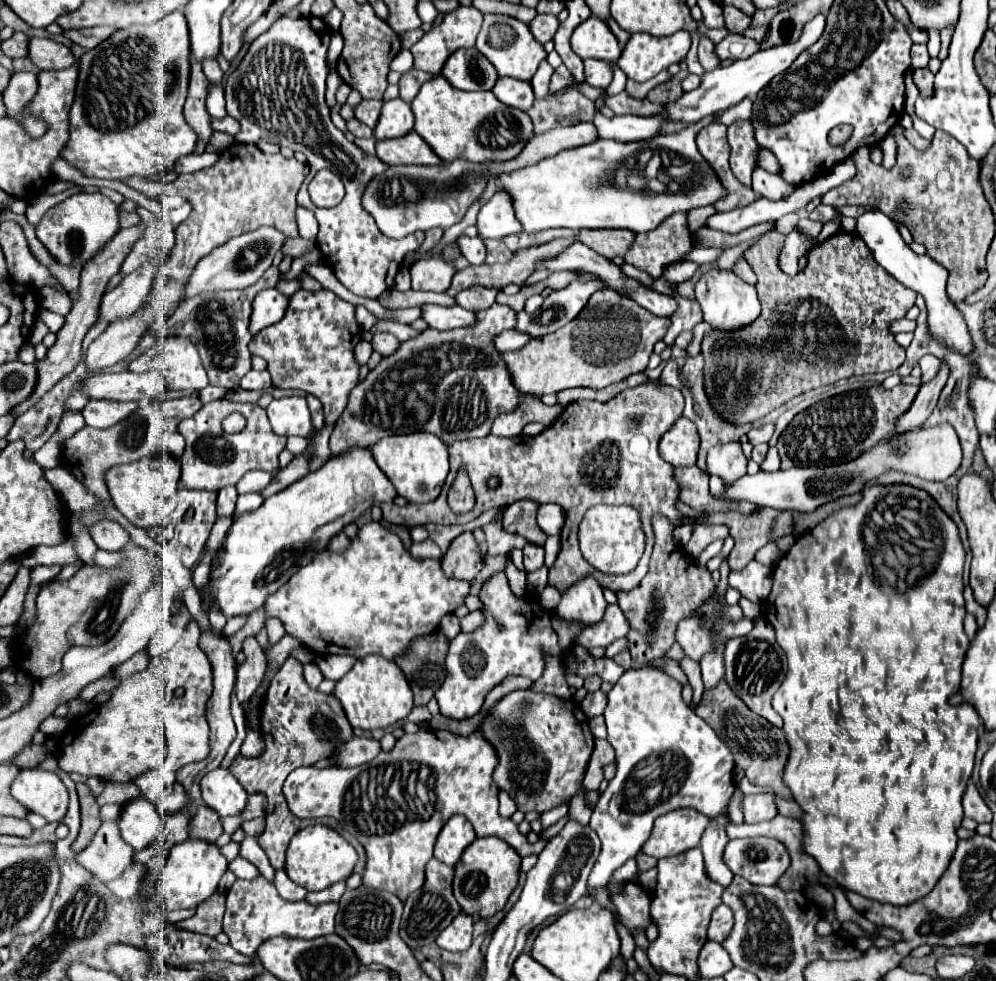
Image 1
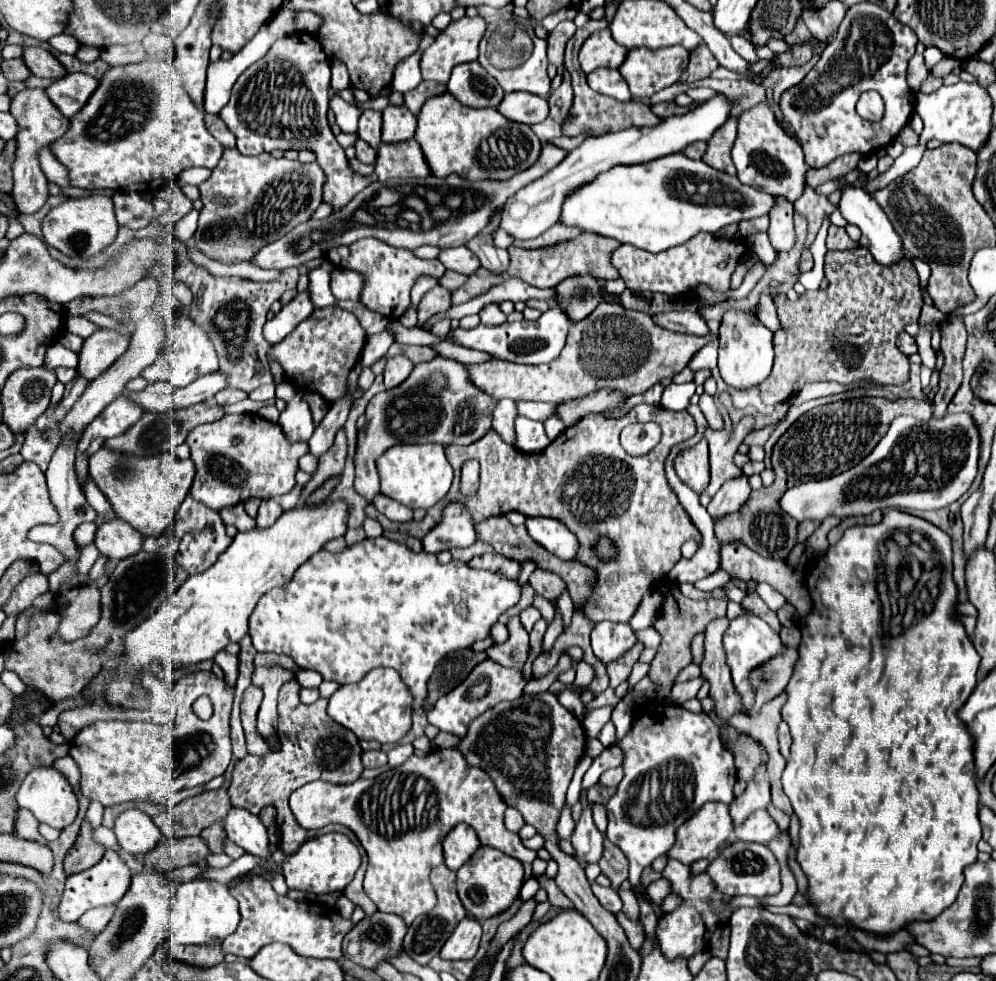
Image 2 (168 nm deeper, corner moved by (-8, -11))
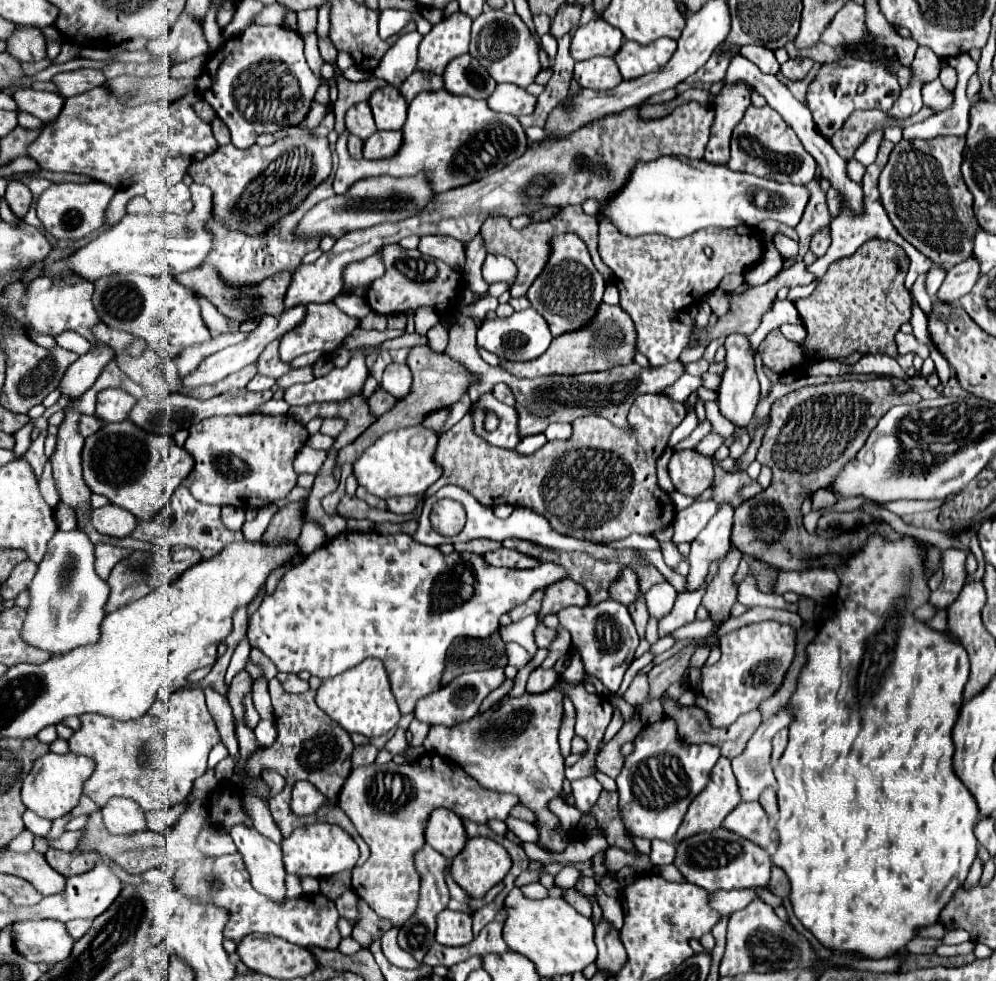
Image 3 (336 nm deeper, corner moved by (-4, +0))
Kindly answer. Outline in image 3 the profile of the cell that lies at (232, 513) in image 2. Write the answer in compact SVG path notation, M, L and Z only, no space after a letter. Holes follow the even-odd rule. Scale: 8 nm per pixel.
M269 504L269 506L263 506L257 514L255 520L251 522L245 522L243 524L243 534L247 540L259 540L263 536L263 532L267 530L267 524L271 520L271 516L277 512L277 506L275 504Z

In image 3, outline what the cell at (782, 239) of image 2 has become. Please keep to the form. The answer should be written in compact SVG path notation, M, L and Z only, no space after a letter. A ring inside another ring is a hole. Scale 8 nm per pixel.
M777 234L777 236L773 236L773 242L775 242L775 246L777 246L777 250L781 252L783 258L789 258L789 256L797 254L797 242L791 240L789 236Z

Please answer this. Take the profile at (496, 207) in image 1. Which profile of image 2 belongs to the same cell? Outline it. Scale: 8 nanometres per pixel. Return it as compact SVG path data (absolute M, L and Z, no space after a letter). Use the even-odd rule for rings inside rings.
M713 95L707 99L701 107L689 111L681 117L669 117L657 127L631 127L623 129L619 133L607 133L599 137L585 139L577 149L573 149L555 169L551 169L541 179L525 185L515 195L511 195L505 203L501 229L505 229L515 239L535 239L549 227L553 227L559 221L559 211L563 205L563 199L571 195L571 191L577 191L583 187L583 183L591 183L595 175L609 171L617 165L633 165L633 163L647 163L653 159L659 159L663 155L679 153L687 145L695 141L709 141L711 135L727 121L729 117L729 101L723 95Z

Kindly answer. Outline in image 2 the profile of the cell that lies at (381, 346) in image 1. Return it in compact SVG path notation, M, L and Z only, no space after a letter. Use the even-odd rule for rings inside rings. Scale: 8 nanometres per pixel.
M397 355L397 357L391 357L387 359L387 367L385 367L385 389L391 389L391 387L399 387L399 383L403 383L403 379L407 379L407 375L411 375L413 371L413 363L403 357L403 355Z

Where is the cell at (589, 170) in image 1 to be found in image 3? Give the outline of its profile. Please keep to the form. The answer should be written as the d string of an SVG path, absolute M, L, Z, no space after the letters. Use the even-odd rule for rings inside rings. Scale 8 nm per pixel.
M661 156L649 162L639 160L625 186L607 200L587 198L581 206L591 216L605 216L611 220L625 236L663 234L669 238L683 238L709 226L757 226L765 218L795 228L803 216L807 196L809 192L803 186L779 184L747 172L733 172L727 166L711 164L707 160Z

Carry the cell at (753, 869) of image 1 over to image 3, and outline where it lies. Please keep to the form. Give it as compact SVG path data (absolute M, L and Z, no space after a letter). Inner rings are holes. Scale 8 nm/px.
M717 828L709 836L699 834L679 842L675 866L691 884L701 886L709 892L733 890L733 888L759 888L759 886L767 886L771 878L769 852L743 836L737 836L727 828Z

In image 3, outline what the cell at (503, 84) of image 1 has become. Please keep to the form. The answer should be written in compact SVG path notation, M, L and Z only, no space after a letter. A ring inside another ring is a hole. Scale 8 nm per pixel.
M497 84L495 92L487 98L489 108L495 112L505 112L513 116L533 114L537 98L531 96L525 88L519 88L515 84Z

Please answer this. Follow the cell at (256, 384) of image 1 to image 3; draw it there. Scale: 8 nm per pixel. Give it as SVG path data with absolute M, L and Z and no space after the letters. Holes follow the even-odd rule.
M257 374L249 384L247 384L247 390L251 390L251 392L259 392L259 390L269 390L271 386L275 384L275 380L273 378L269 378L269 376L261 376L261 374Z

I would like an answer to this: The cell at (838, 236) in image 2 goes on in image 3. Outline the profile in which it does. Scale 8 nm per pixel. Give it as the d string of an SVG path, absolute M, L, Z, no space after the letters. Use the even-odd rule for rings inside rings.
M827 226L827 228L815 232L815 236L811 238L809 250L811 250L815 256L823 256L829 246L831 246L831 230L829 230L829 226Z

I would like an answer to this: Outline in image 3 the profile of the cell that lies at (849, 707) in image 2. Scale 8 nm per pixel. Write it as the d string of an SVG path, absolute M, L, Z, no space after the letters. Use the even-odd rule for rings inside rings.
M869 534L867 540L865 540L865 546L863 546L861 550L853 552L845 562L841 562L841 564L837 564L837 566L831 568L831 570L839 576L839 590L837 590L835 613L831 614L831 616L821 624L821 628L819 628L815 640L807 646L807 662L805 662L805 666L803 666L801 672L799 672L797 688L795 688L795 692L793 692L789 704L787 704L787 708L791 710L791 712L789 712L789 714L791 714L791 724L789 724L789 744L787 744L783 756L779 758L777 766L775 766L775 778L777 778L777 782L779 782L779 786L777 786L777 798L779 798L777 836L779 836L779 846L777 846L777 850L773 852L771 860L773 860L773 864L781 866L781 868L787 872L789 880L791 880L791 902L793 902L793 910L795 910L797 918L799 918L799 920L801 920L801 922L803 922L803 924L805 924L805 926L807 926L807 928L817 936L817 940L819 940L821 944L825 944L827 948L831 948L831 950L851 950L851 952L861 952L863 956L873 958L873 960L889 958L889 956L893 956L897 950L905 948L905 944L915 936L915 928L917 928L917 926L929 926L929 924L935 924L937 918L939 918L941 908L947 904L947 900L949 900L949 898L953 896L953 892L959 888L959 884L967 878L967 872L969 872L969 868L971 868L971 864L973 864L973 860L975 860L975 856L977 856L977 838L975 838L975 834L973 834L973 828L975 828L975 822L977 822L977 818L979 818L979 808L977 808L977 804L975 804L975 800L973 800L969 788L967 788L967 786L959 780L959 776L955 774L955 768L953 768L953 752L955 752L955 744L953 744L953 738L951 738L953 724L955 724L957 714L959 714L959 708L961 708L961 704L963 704L963 688L965 688L967 672L969 672L967 650L963 648L961 640L957 640L957 636L947 636L945 630L943 630L943 632L933 630L933 628L927 626L925 620L917 620L915 614L913 614L913 610L915 610L917 606L921 606L921 604L925 604L925 602L929 600L929 592L931 592L931 590L929 590L929 584L927 584L927 576L925 576L925 574L927 574L925 558L927 558L927 548L925 548L923 542L917 540L915 536L903 536L903 538L899 538L899 540L889 540L889 538L879 536L879 534ZM899 572L907 572L907 576L911 576L911 604L907 604L907 608L903 608L903 624L899 624L899 628L895 628L895 632L887 632L887 628L883 628L883 616L887 616L887 608L891 608L891 600L895 600L895 592L899 592ZM841 688L847 688L847 692L841 696L843 700L839 700L839 696L837 696Z

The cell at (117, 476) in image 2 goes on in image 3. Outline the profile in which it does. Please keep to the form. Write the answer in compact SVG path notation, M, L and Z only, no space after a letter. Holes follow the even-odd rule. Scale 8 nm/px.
M129 420L101 426L93 436L85 438L83 446L83 480L89 486L89 490L107 496L111 504L129 510L137 520L151 520L157 512L161 512L161 508L169 502L177 486L189 476L193 464L193 456L189 456L185 448L179 448L171 436L147 434Z

